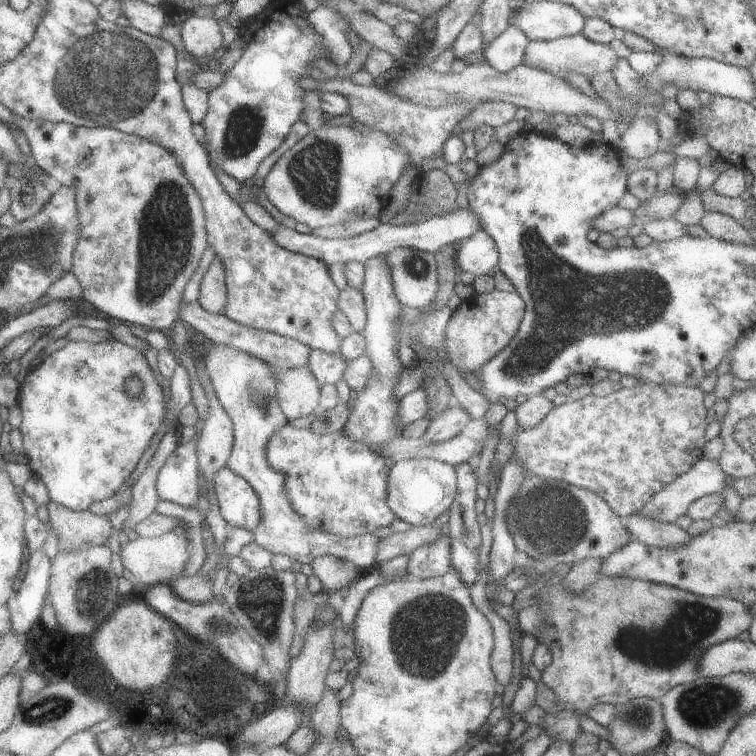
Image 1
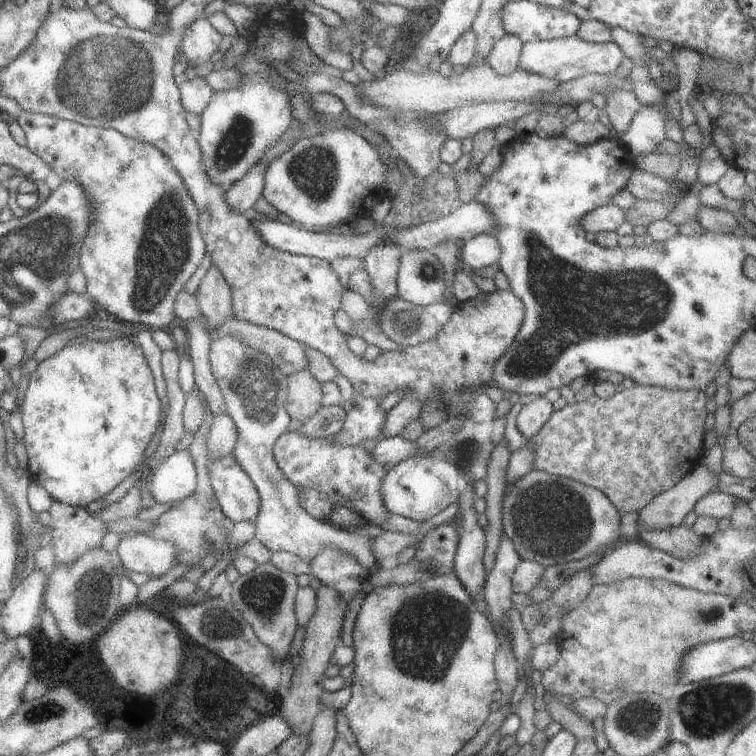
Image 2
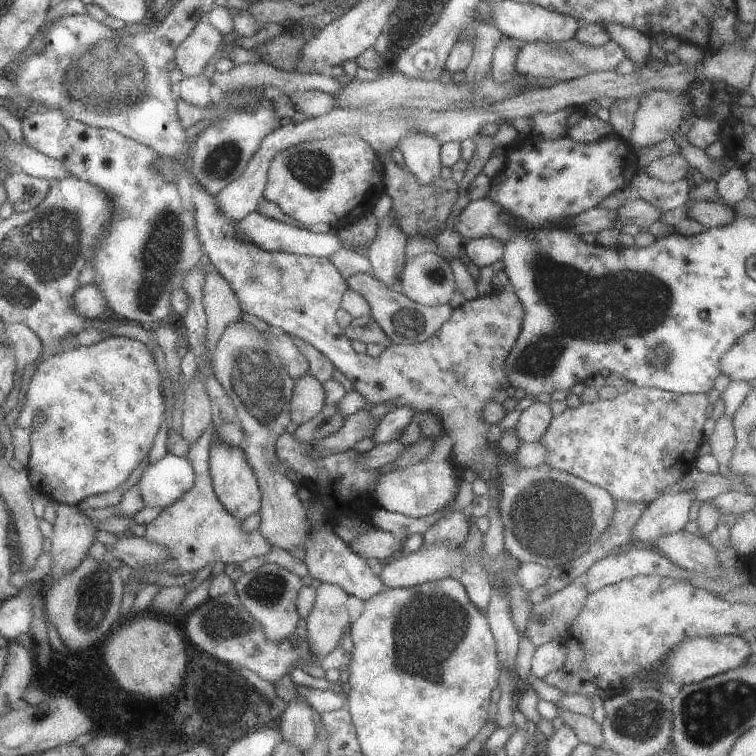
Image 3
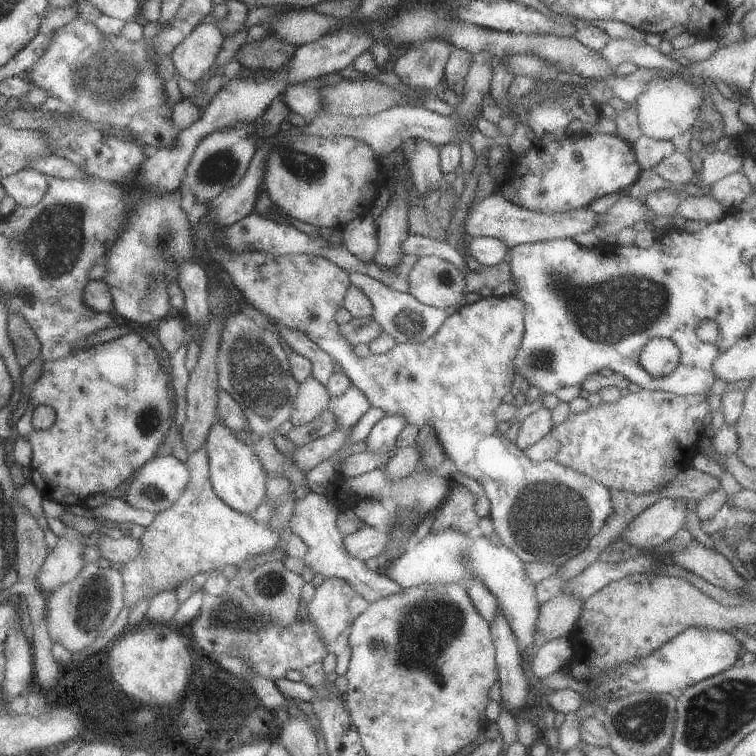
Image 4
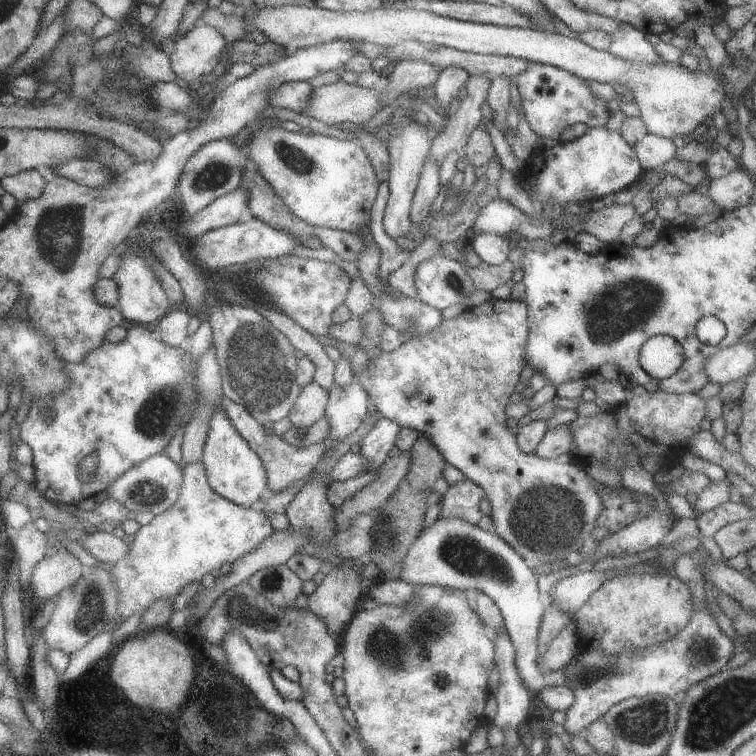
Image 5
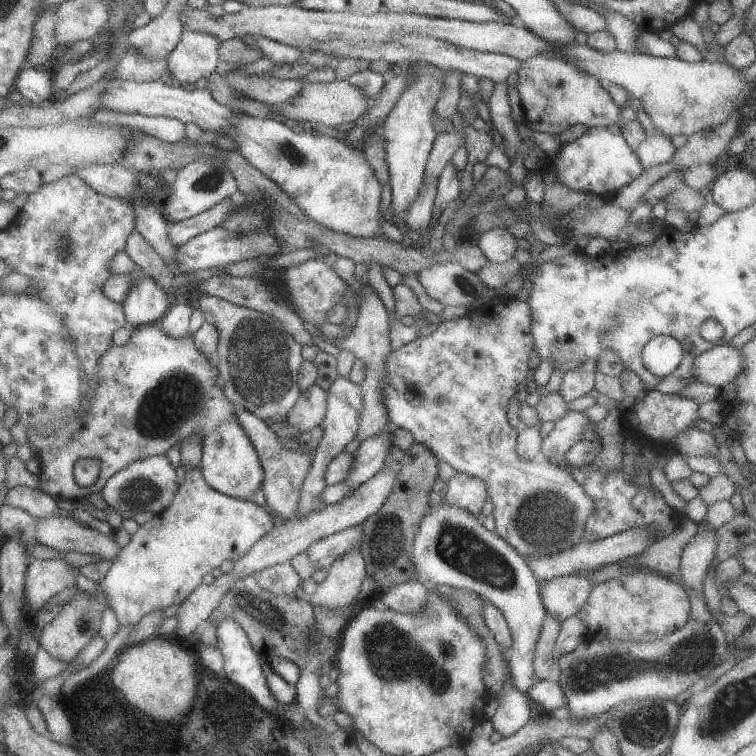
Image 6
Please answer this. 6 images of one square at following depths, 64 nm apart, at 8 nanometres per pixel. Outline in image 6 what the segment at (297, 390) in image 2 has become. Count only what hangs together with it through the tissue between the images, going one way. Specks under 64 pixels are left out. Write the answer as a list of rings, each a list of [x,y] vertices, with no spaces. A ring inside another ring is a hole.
[[[313,384],[306,391],[300,392],[284,420],[299,432],[307,432],[320,426],[325,411],[326,391]]]

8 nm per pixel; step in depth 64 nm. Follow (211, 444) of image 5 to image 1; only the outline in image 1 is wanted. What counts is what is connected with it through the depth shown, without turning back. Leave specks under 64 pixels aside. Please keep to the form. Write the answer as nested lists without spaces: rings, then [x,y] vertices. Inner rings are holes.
[[[225,465],[213,475],[212,482],[217,510],[227,527],[247,528],[252,532],[260,519],[260,502],[251,485]]]

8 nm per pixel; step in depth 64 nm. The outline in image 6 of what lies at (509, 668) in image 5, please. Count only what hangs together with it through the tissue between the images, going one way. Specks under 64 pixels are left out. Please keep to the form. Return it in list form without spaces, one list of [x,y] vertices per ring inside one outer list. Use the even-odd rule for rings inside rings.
[[[510,675],[498,690],[497,708],[489,718],[492,730],[505,738],[515,734],[528,720],[528,696],[516,691],[510,683]]]

